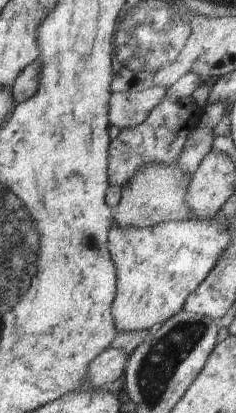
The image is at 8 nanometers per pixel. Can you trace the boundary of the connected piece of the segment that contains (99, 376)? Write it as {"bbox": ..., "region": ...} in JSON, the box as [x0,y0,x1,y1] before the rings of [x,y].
{"bbox":[86,348,127,389],"region":[[[108,348],[86,366],[86,386],[95,389],[102,385],[109,386],[124,373],[127,356],[120,354],[117,348]]]}

